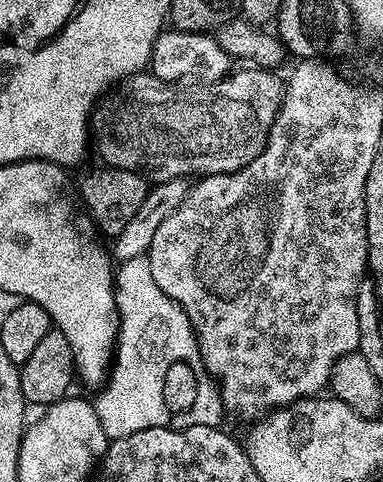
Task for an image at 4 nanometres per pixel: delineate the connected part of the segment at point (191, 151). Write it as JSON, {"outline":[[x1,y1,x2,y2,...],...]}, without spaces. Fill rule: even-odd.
{"outline":[[237,68,221,81,203,83,163,81,151,71,124,78,92,110,90,129,94,134,95,152,97,149,104,160,101,162,114,169,125,169,127,173,139,173,152,183,179,177,192,179,197,175,233,173,246,167,246,163,254,160,266,147,286,88,285,82,275,77,275,72,266,68,246,68]]}

